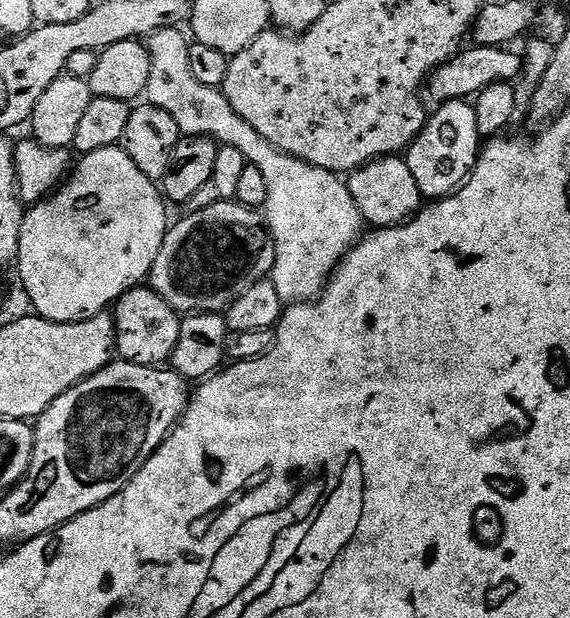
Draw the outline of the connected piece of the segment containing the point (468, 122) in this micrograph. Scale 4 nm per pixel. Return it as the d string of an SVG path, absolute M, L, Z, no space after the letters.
M450 100L435 111L427 117L424 129L406 153L410 174L414 174L414 182L418 182L421 197L432 202L453 195L463 185L472 175L482 147L476 109L468 100Z

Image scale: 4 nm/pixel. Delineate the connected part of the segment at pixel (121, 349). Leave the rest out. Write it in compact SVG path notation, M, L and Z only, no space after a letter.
M151 286L132 288L114 305L116 347L119 359L147 368L164 366L172 359L172 351L180 341L181 317Z

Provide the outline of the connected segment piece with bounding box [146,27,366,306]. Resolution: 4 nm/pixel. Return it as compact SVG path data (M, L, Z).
M179 27L163 28L147 37L150 54L147 103L164 108L166 114L178 122L185 137L207 138L215 140L217 145L242 150L245 160L262 170L266 178L266 202L262 212L276 247L270 281L285 305L311 302L324 291L340 261L361 239L366 228L362 214L347 183L337 173L285 156L266 142L254 126L234 114L234 106L230 106L220 88L202 86L202 82L194 78L190 70L190 40L180 31Z

